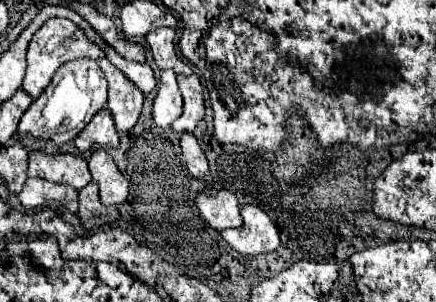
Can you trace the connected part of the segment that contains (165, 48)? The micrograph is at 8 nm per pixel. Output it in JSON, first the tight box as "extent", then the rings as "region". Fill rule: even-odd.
{"extent":[146,29,192,75],"region":[[[156,29],[146,35],[150,53],[160,69],[172,69],[176,75],[192,75],[192,69],[176,57],[174,51],[174,29]]]}

